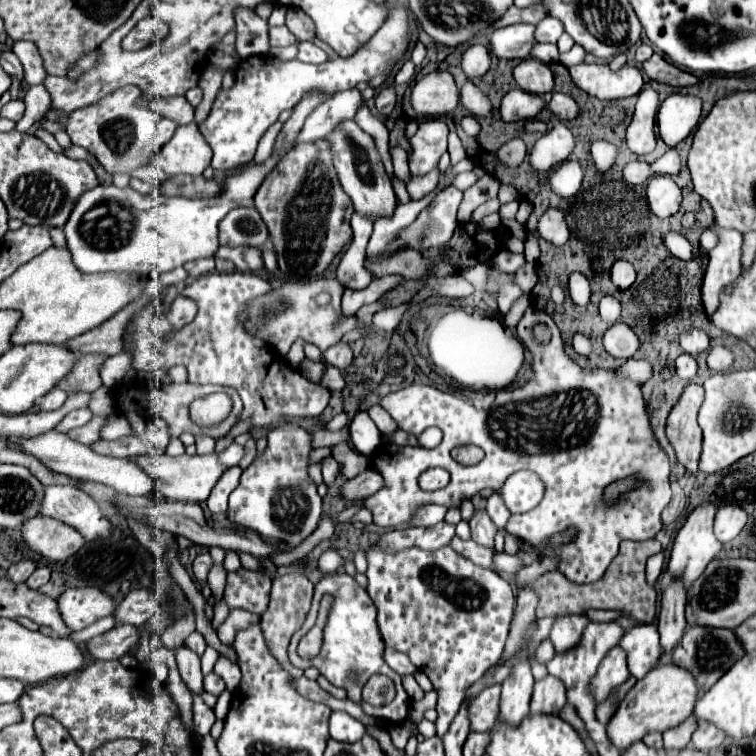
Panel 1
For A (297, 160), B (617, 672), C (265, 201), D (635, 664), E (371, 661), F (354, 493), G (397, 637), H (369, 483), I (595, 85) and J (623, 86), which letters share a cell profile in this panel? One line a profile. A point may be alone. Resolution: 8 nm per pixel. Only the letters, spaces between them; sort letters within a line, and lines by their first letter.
A C
B
D
E
F H
G
I J

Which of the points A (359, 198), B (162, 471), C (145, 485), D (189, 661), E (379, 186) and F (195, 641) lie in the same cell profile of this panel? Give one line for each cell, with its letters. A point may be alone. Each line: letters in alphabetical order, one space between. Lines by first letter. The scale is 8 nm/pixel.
A E
B
C
D
F

